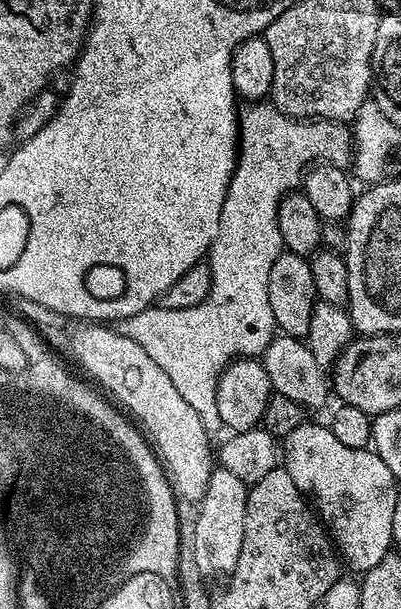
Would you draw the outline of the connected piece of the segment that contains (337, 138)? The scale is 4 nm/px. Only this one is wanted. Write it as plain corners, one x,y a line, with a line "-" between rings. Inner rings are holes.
257,101
240,112
239,115
239,150
237,153
237,167
233,171
233,176
229,182
229,188
225,194
223,201
223,213
219,217
219,229
217,236
213,238
213,243
209,247
207,256
207,274
211,277
211,285
207,288
207,298
197,307
191,309
171,309
164,305
154,305
139,312
138,315
132,315
126,319
120,320
119,330
121,334
131,337
131,341
135,341
143,349
143,353
147,353
147,357
151,357
151,361
155,361
155,365
159,365
159,369
163,369
163,373
167,373
167,377
171,377
171,385
175,385
175,389
179,389
183,401
187,401
187,405
191,405
191,409
195,409
195,413
199,413
199,421
203,421
206,431
216,433
222,430
223,424
219,417
219,409
215,405
215,393
217,392
217,381
224,371
228,363
234,359
242,357
261,357
268,345
275,338
275,328
277,322
271,313
271,301
267,301
267,277
271,277
271,265
275,265
275,261
283,253
283,244
281,234
279,233
279,221
277,214
279,213
279,205
281,199
287,194
296,192
302,186
303,176
310,167
314,166
318,161
328,161
334,163
336,167
348,168
353,162
353,133
346,124
332,123
329,119
293,119
289,115
285,115
278,107
273,106
269,101

